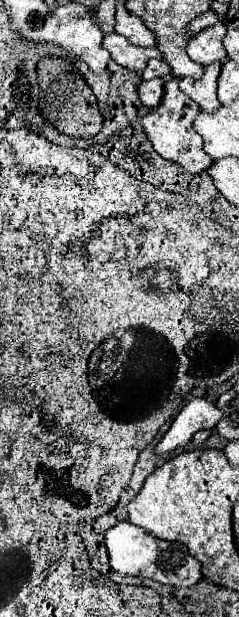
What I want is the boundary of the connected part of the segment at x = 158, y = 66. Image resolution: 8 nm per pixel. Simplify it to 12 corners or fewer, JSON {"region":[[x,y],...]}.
{"region":[[149,59],[141,77],[165,77],[171,69],[163,59]]}

